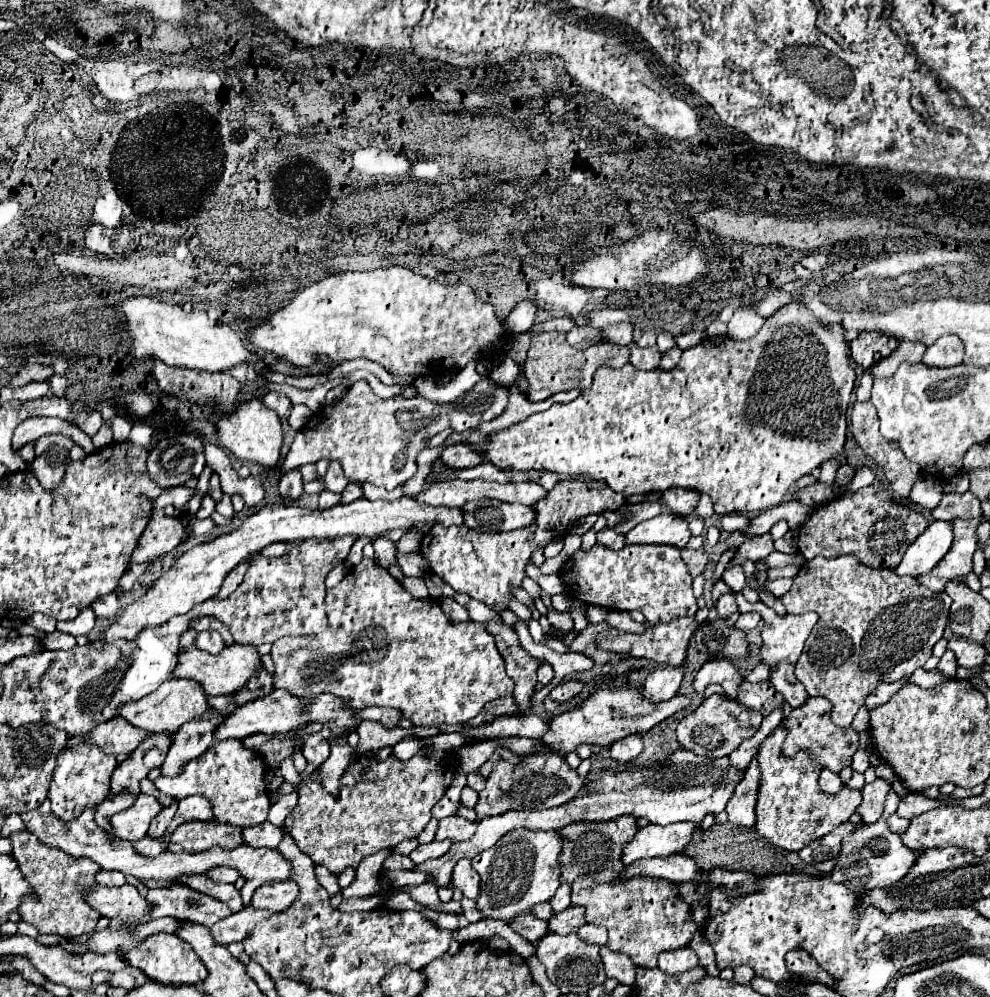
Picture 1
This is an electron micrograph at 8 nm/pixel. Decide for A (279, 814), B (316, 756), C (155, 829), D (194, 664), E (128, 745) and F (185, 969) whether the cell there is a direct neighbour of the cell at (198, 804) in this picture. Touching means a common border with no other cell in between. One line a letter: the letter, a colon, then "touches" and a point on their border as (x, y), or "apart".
A: apart
B: apart
C: touches (170, 820)
D: apart
E: apart
F: apart

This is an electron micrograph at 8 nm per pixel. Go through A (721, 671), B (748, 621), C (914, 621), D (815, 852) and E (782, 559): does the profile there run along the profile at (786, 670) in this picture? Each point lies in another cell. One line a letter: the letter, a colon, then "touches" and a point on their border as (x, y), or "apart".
A: apart
B: apart
C: touches (800, 682)
D: apart
E: apart

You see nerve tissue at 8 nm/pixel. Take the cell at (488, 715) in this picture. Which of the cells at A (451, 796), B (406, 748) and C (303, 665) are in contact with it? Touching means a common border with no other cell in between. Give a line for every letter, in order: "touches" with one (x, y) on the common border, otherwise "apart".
A: apart
B: apart
C: touches (485, 705)

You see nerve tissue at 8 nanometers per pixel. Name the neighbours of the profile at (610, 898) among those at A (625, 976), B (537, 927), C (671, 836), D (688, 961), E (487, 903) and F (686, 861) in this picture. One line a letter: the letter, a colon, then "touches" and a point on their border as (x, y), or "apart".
A: touches (623, 952)
B: apart
C: touches (626, 845)
D: touches (668, 950)
E: touches (558, 856)
F: touches (647, 875)

